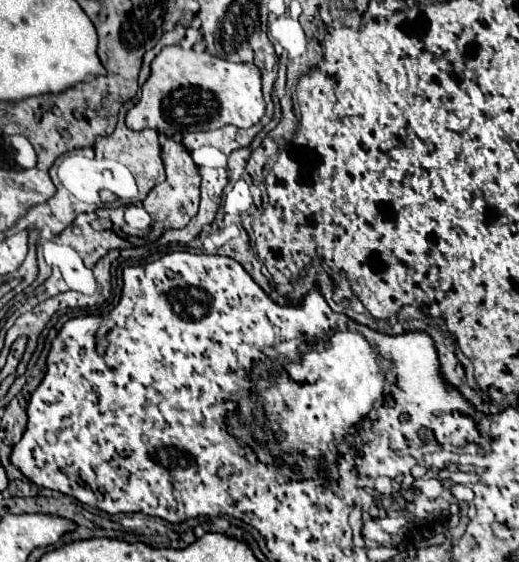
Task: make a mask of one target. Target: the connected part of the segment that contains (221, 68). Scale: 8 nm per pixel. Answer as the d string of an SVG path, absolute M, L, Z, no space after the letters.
M164 47L152 61L152 73L142 85L138 103L126 113L126 125L134 131L208 131L224 125L248 129L264 115L260 71L254 65L230 63L182 47Z

